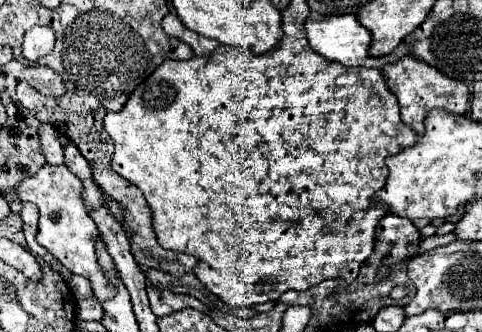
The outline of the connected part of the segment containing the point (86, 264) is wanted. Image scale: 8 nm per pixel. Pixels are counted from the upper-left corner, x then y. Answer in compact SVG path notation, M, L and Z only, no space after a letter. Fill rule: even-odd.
M45 164L37 174L23 180L17 186L17 194L23 202L33 202L39 208L39 232L37 242L47 248L65 268L69 268L73 274L89 278L95 298L99 302L111 298L115 294L113 288L109 288L107 278L103 276L97 256L95 256L95 238L99 236L99 230L95 228L95 222L91 220L83 198L81 198L81 180L69 172L65 164L51 166Z

